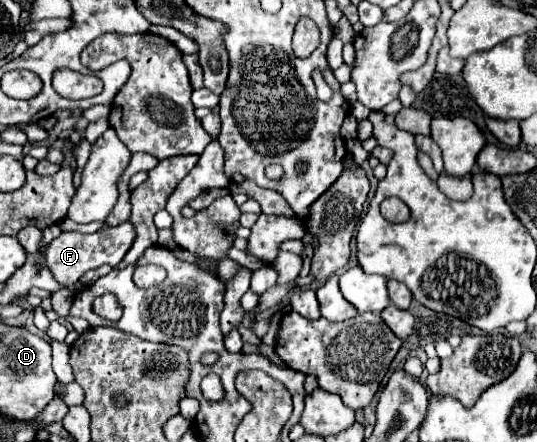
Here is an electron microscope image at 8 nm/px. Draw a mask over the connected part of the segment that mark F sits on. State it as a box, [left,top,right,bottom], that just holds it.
[45,221,137,287]

